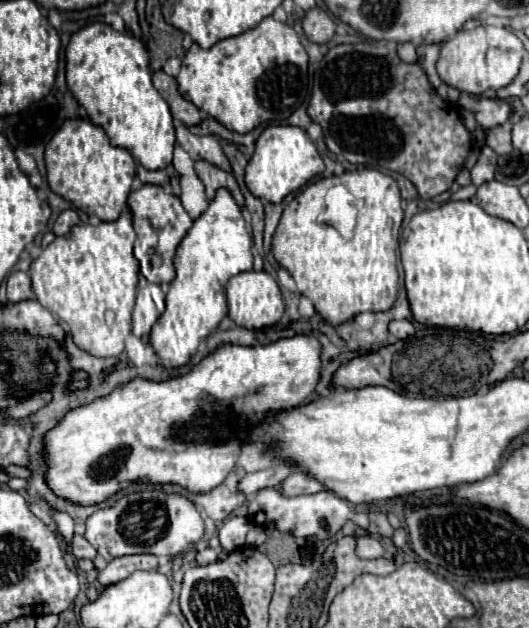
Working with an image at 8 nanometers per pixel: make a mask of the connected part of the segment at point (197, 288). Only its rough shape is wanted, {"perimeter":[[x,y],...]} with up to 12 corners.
{"perimeter":[[230,192],[180,242],[166,310],[160,366],[186,366],[228,306],[220,278],[252,270]]}

